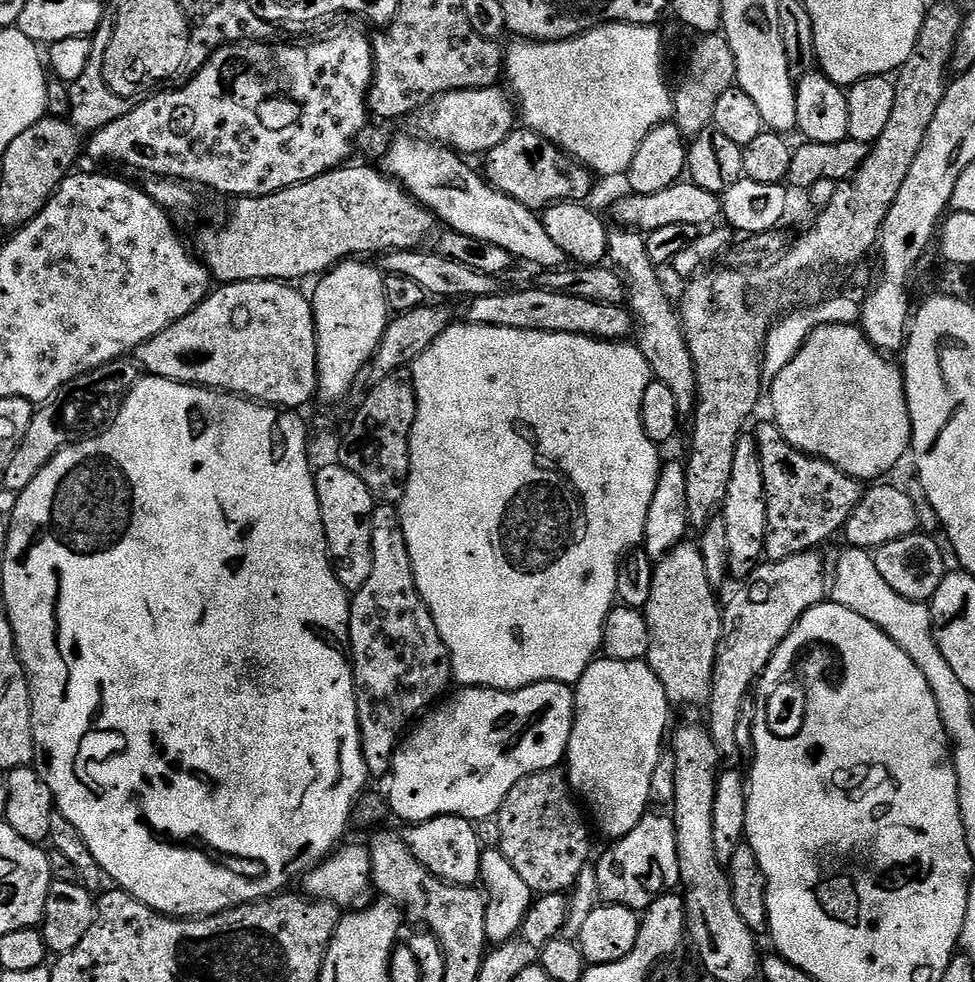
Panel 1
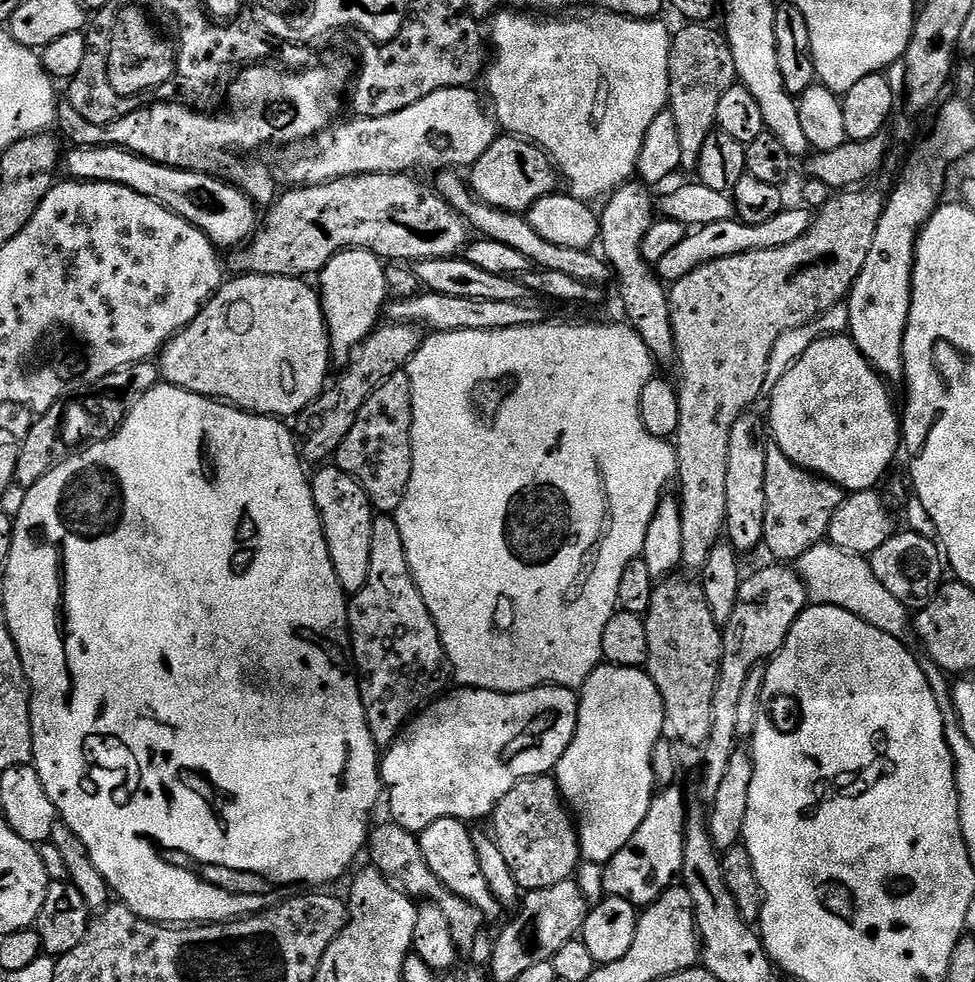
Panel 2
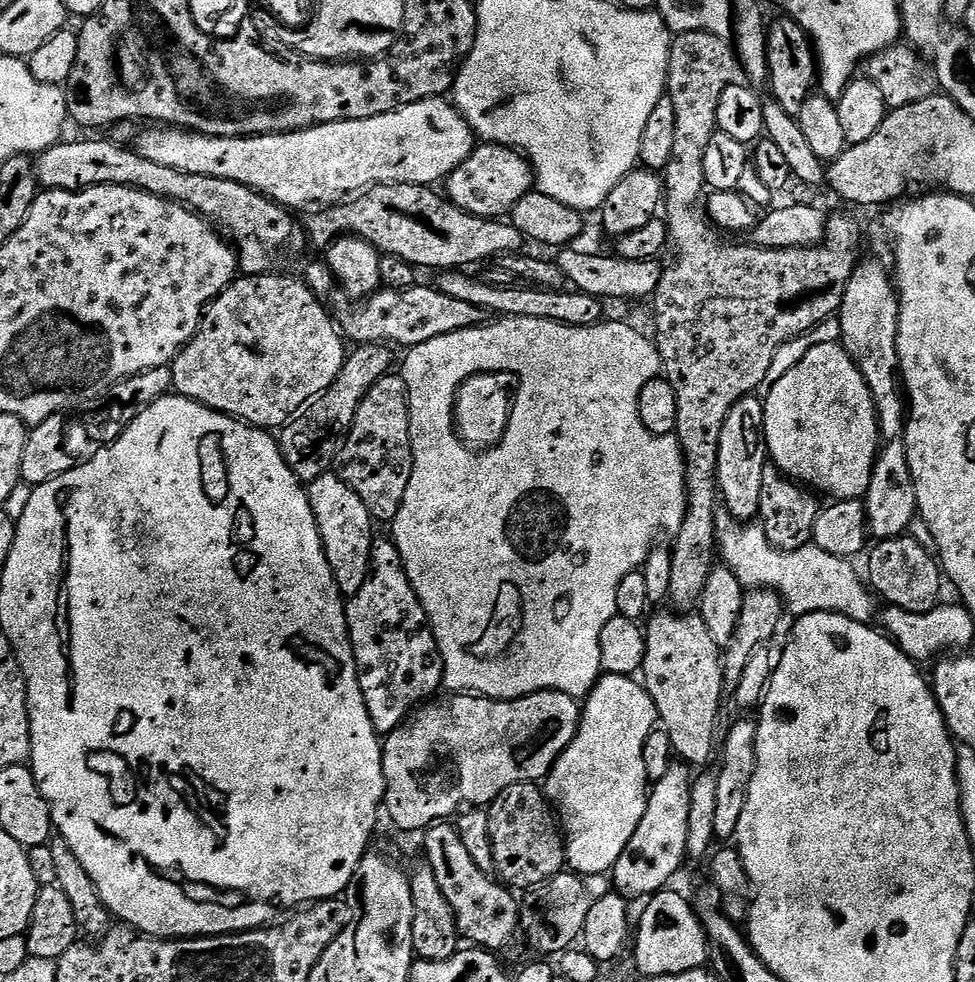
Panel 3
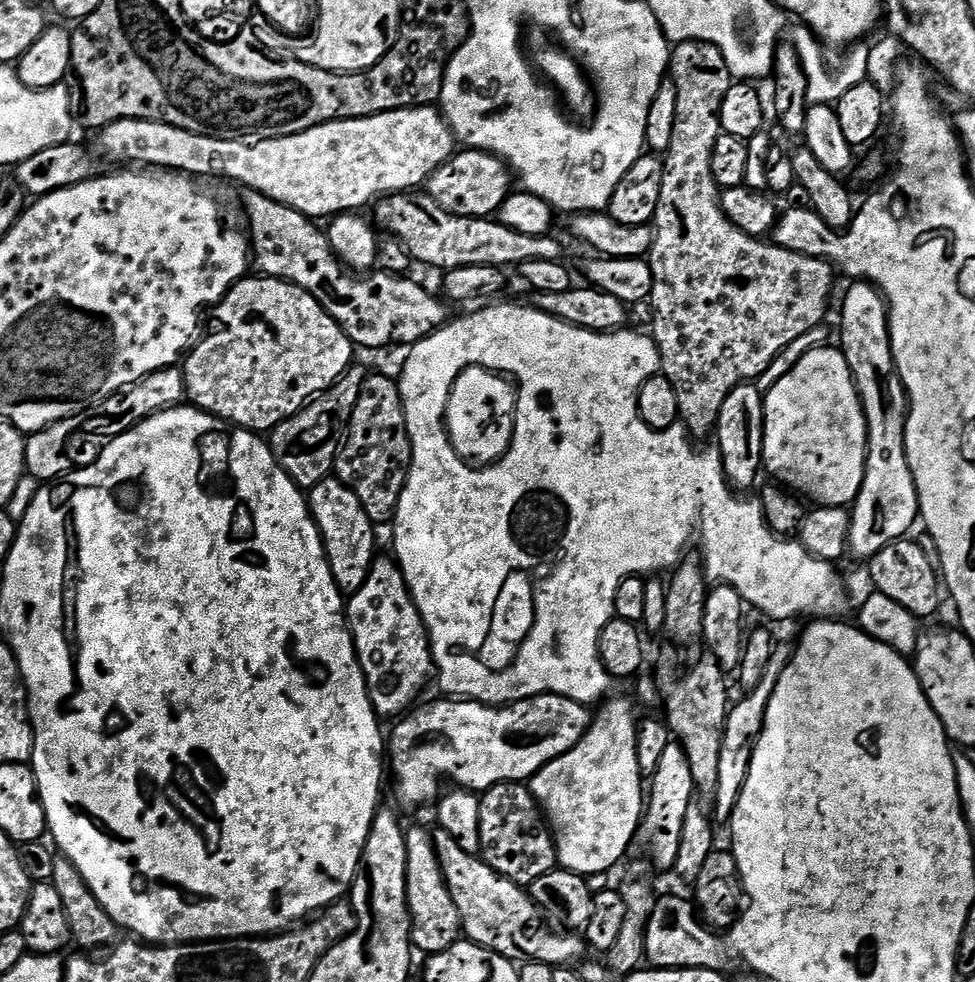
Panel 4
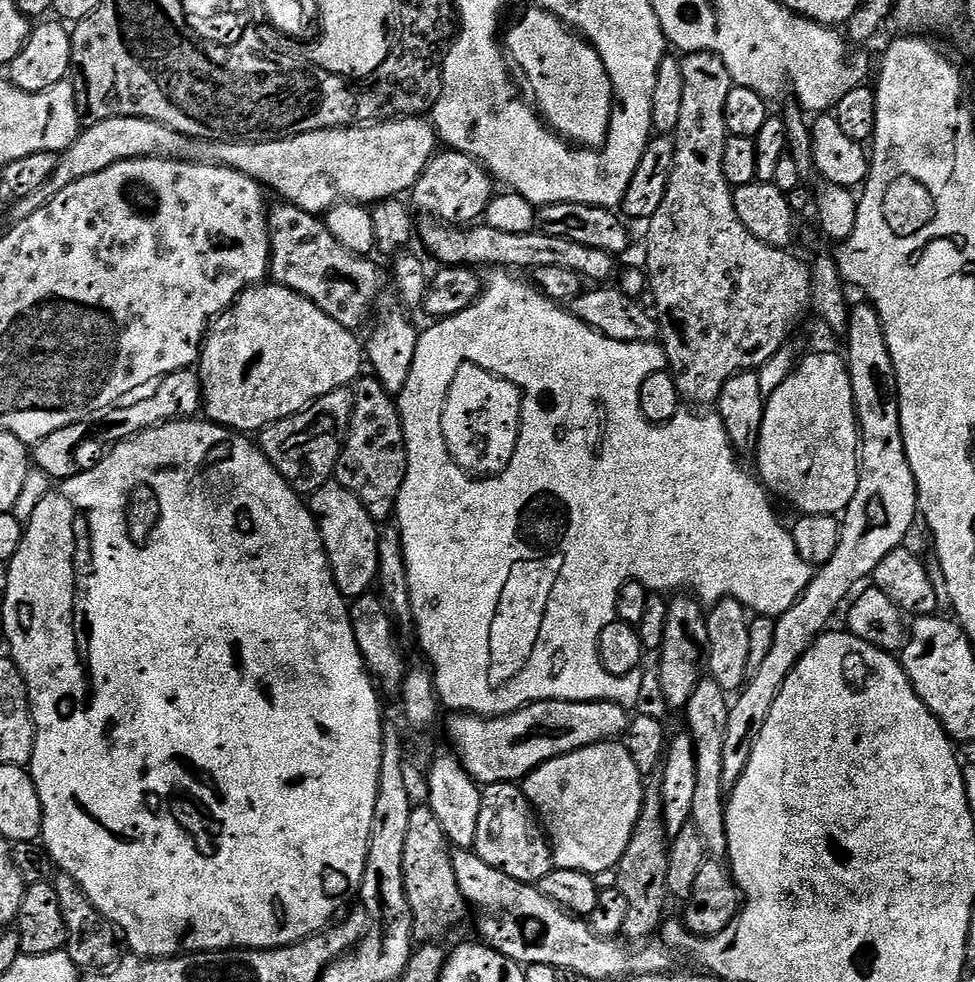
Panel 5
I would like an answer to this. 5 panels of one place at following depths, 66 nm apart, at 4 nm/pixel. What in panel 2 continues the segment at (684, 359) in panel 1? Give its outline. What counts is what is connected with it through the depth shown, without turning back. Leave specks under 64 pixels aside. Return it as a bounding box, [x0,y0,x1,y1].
[599,182,676,361]

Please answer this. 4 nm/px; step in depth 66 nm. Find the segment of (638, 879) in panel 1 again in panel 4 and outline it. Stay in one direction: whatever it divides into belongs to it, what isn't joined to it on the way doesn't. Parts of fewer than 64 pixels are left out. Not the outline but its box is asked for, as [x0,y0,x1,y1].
[635,742,696,869]

